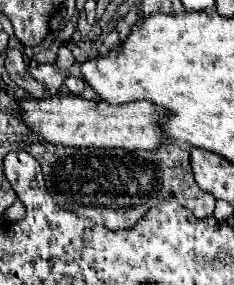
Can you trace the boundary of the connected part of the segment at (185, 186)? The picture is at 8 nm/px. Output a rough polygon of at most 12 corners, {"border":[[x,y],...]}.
{"border":[[176,141],[154,151],[34,143],[56,203],[112,231],[156,201],[216,199]]}

